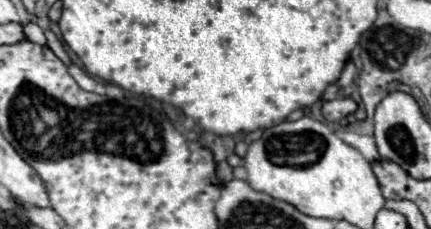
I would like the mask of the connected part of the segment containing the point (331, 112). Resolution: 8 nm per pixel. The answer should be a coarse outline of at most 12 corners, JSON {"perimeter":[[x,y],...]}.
{"perimeter":[[350,97],[326,101],[326,121],[338,123],[358,109]]}

